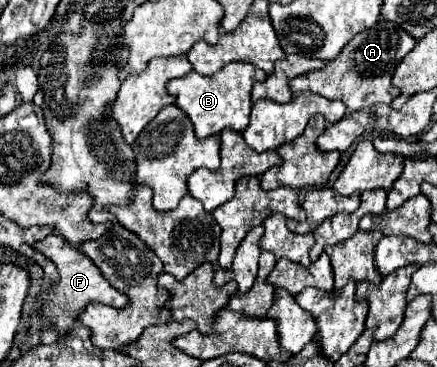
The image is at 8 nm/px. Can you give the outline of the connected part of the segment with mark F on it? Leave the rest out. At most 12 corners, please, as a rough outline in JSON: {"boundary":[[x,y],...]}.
{"boundary":[[51,234],[35,248],[51,260],[59,282],[45,300],[45,316],[67,334],[91,302],[125,308],[123,292],[99,268]]}

